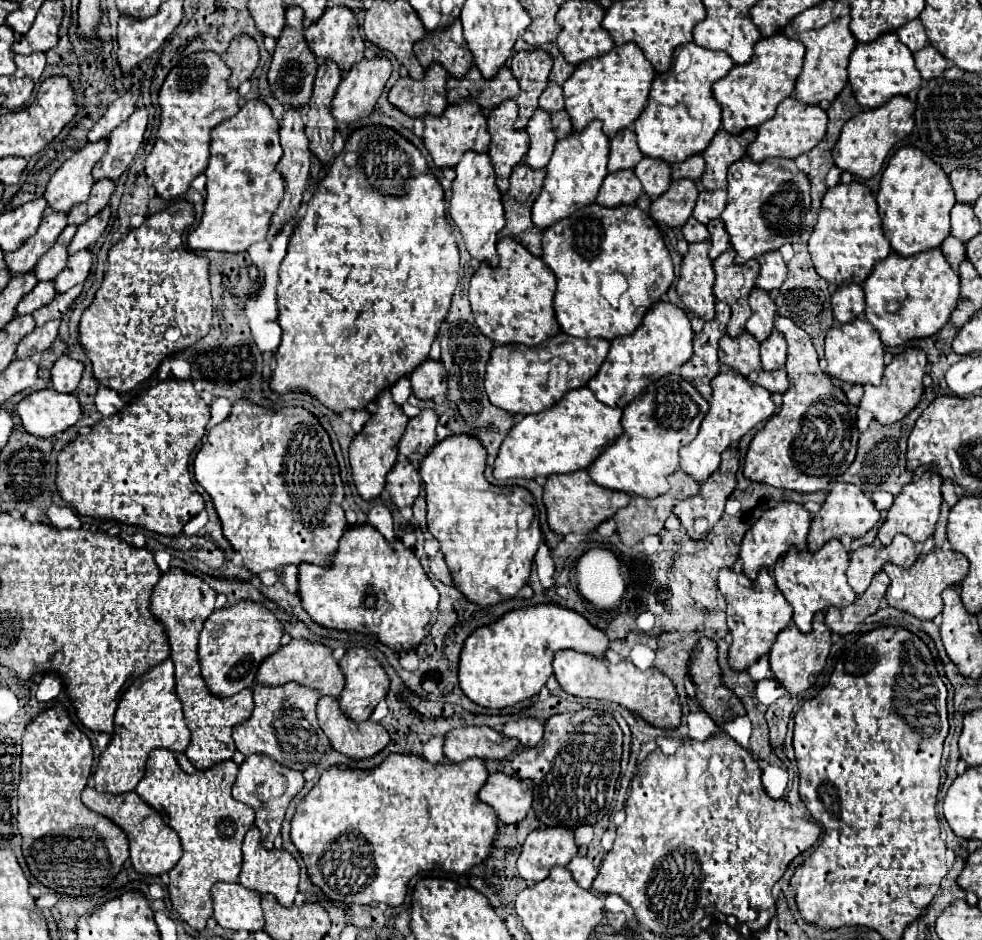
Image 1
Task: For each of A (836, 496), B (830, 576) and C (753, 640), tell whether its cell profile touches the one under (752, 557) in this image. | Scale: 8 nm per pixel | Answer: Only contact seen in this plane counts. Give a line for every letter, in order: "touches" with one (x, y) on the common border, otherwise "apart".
A: touches (808, 532)
B: touches (786, 552)
C: touches (756, 574)

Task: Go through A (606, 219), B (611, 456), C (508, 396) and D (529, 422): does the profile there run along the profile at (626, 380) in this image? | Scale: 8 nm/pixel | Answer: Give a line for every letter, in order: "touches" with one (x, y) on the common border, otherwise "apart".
A: touches (640, 322)
B: touches (648, 385)
C: touches (601, 364)
D: touches (600, 400)

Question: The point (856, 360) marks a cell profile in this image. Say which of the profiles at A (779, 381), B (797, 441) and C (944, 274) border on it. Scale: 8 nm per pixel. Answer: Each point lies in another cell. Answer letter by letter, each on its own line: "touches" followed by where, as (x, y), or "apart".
A: apart
B: touches (827, 374)
C: touches (876, 331)

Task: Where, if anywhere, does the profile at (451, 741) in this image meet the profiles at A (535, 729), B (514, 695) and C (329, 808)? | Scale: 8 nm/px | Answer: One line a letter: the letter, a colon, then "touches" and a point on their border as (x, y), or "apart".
A: touches (512, 737)
B: apart
C: touches (466, 759)

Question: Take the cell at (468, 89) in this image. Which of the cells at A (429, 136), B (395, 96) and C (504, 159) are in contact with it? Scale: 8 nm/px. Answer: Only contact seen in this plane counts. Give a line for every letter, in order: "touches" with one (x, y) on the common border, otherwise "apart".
A: touches (470, 99)
B: touches (445, 89)
C: touches (500, 103)

